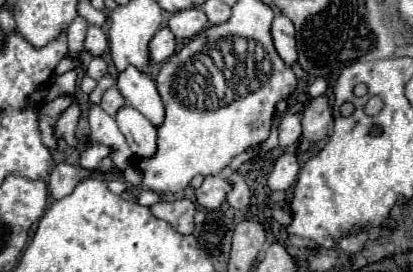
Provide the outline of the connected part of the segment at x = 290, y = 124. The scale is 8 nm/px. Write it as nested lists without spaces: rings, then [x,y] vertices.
[[[283,115],[277,131],[279,131],[279,145],[281,147],[295,145],[301,137],[301,119],[299,119],[299,115]]]

